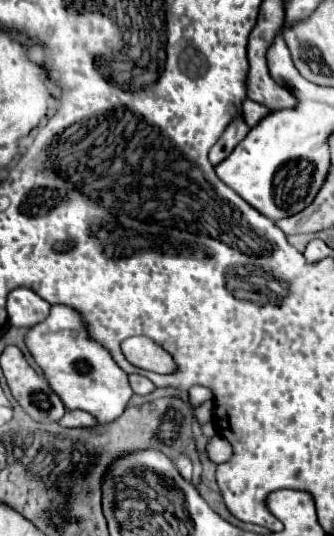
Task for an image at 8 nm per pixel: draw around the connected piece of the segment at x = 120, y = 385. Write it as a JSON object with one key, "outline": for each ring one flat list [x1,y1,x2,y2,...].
{"outline":[[53,305,47,319,27,331,25,341,31,357,43,369,47,383,61,397,67,409,87,411,97,417,99,423,109,423,125,411,133,391,129,387,127,373,111,361,111,355,107,355,99,343,87,339,85,335,87,331,83,329,79,313]]}

